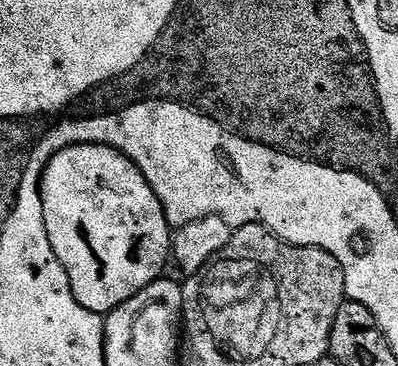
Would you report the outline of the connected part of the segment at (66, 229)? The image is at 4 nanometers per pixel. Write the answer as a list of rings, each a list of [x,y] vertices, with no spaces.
[[[73,143],[71,147],[62,149],[46,165],[44,176],[40,179],[40,200],[42,201],[42,217],[46,225],[46,237],[50,237],[50,245],[54,249],[58,261],[62,261],[62,269],[66,269],[66,277],[70,277],[70,289],[74,293],[78,305],[90,309],[96,315],[107,316],[108,312],[118,305],[130,301],[130,297],[134,297],[165,274],[164,266],[170,263],[172,254],[173,228],[168,226],[168,218],[162,209],[162,201],[158,201],[154,189],[150,189],[150,181],[146,181],[146,177],[142,177],[142,173],[138,169],[138,165],[134,165],[134,161],[130,161],[120,151],[101,143]]]

